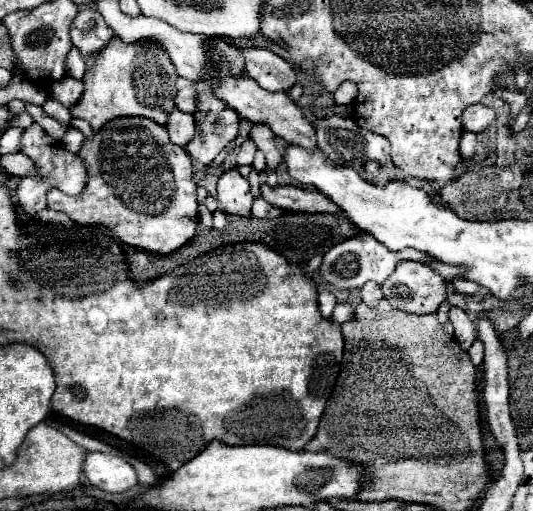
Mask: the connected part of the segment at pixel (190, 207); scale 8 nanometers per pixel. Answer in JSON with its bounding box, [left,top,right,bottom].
[48,116,198,254]

